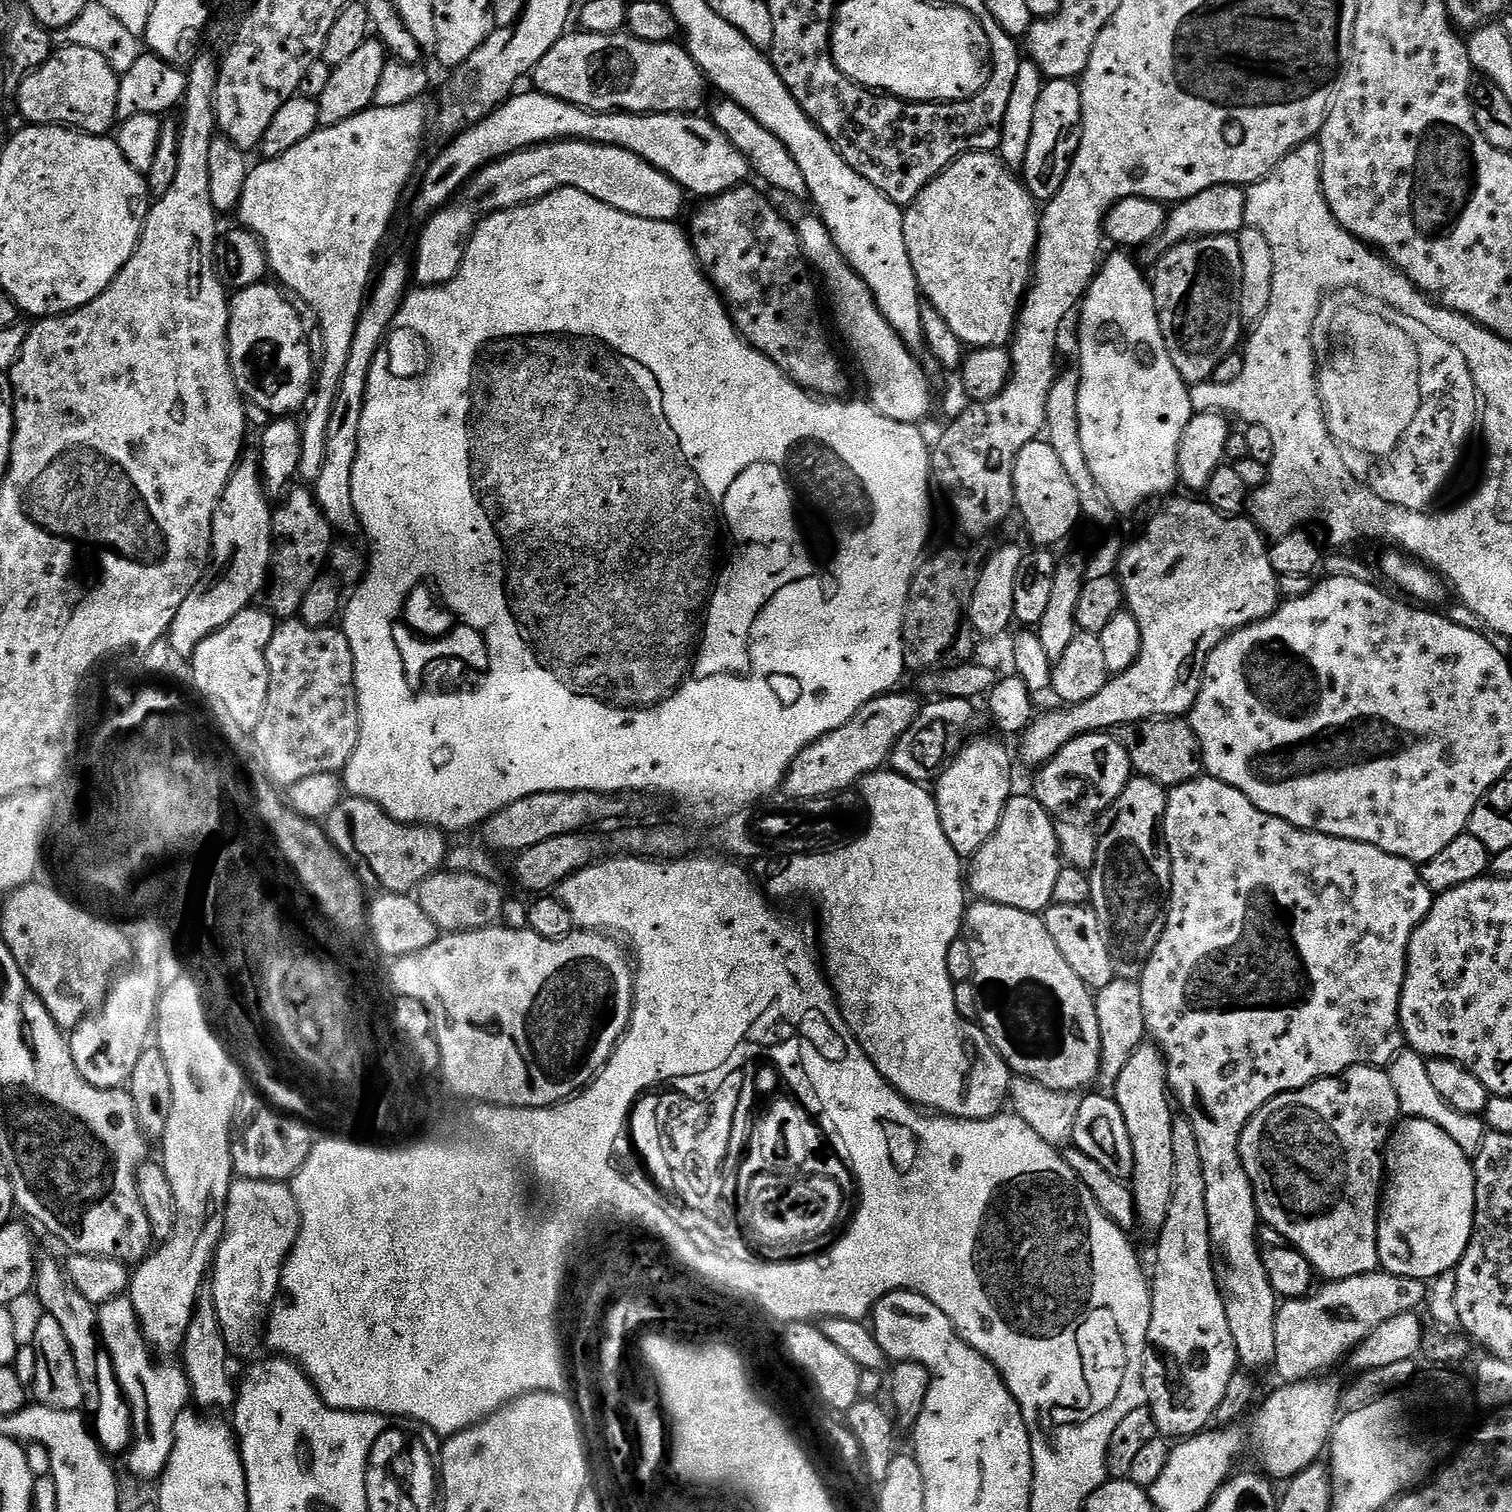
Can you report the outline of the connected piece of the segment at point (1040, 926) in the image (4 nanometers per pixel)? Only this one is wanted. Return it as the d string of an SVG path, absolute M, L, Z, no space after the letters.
M977 899L972 903L967 905L962 932L969 944L970 954L973 955L971 983L976 985L980 997L980 1015L978 1017L980 1027L984 1029L989 1042L995 1046L1000 1057L1006 1061L1017 1077L1041 1083L1042 1086L1046 1086L1052 1091L1079 1093L1081 1091L1079 1088L1086 1087L1091 1080L1095 1081L1100 1075L1100 1034L1093 989L1085 986L1082 978L1078 978L1078 974L1074 974L1074 970L1070 970L1066 958L1062 958L1062 953L1058 951L1058 946L1054 946L1054 938L1050 938L1050 930L1046 930L1043 919L1037 913L1014 910L1010 906L998 906L989 900Z

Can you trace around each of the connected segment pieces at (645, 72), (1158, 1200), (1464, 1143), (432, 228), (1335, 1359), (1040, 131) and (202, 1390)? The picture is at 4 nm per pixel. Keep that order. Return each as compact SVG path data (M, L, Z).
M583 30L569 31L542 57L530 73L535 91L570 102L589 112L638 112L641 114L696 114L704 104L704 72L680 42L659 44L642 42L627 34L594 34Z
M1144 1042L1133 1052L1118 1075L1114 1099L1118 1110L1122 1110L1122 1118L1126 1118L1126 1130L1130 1130L1130 1146L1134 1150L1134 1170L1130 1177L1130 1187L1136 1207L1136 1219L1141 1225L1158 1230L1168 1217L1174 1178L1174 1108L1170 1103L1168 1066L1164 1063L1164 1053L1159 1047Z
M1402 1050L1397 1054L1386 1071L1390 1082L1394 1082L1394 1094L1398 1094L1398 1106L1405 1117L1417 1120L1429 1120L1438 1126L1438 1130L1446 1130L1458 1146L1462 1146L1469 1158L1480 1151L1486 1135L1486 1124L1481 1117L1462 1114L1454 1110L1454 1106L1446 1106L1446 1102L1438 1094L1438 1090L1430 1083L1430 1074L1426 1074L1428 1060L1411 1050Z
M555 140L553 144L537 144L530 148L521 148L519 152L511 152L501 160L491 160L482 170L478 170L468 179L468 183L452 197L443 208L433 211L427 217L424 229L416 240L416 260L414 256L414 280L420 286L448 284L458 274L462 266L462 258L466 258L468 237L472 235L476 225L486 216L501 212L507 208L518 208L521 204L531 204L533 200L541 200L563 188L573 188L582 194L590 194L598 202L605 204L613 212L626 214L636 222L676 222L684 212L684 187L671 180L662 170L650 166L638 154L630 154L630 150L622 150L609 144L592 144L588 140Z
M1377 1270L1345 1280L1334 1280L1306 1296L1288 1298L1276 1313L1276 1368L1280 1380L1296 1383L1324 1374L1390 1318L1417 1311L1427 1301L1428 1286L1423 1280L1391 1276Z
M1048 80L1038 98L1038 107L1034 109L1034 130L1030 130L1030 142L1026 150L1022 179L1024 187L1037 202L1047 202L1062 190L1062 182L1066 182L1066 174L1070 170L1070 162L1080 145L1082 130L1082 94L1076 80Z
M201 1295L200 1299L196 1301L196 1309L184 1335L183 1356L182 1367L188 1376L190 1396L195 1407L200 1410L231 1409L235 1405L238 1388L234 1380L232 1384L232 1376L228 1373L230 1353L222 1338L222 1326L218 1322L218 1310L214 1306L211 1295Z

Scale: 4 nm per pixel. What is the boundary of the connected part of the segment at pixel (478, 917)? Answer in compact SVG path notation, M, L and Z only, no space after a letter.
M441 870L420 883L418 899L422 910L426 910L441 933L477 932L480 928L493 927L501 919L506 896L500 893L500 887L499 883L487 881L485 877Z

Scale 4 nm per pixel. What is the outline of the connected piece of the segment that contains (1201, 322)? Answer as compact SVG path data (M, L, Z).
M1198 236L1184 240L1181 244L1171 245L1168 253L1156 264L1156 277L1151 277L1152 293L1156 296L1158 322L1162 326L1162 338L1174 362L1174 370L1191 386L1212 380L1214 370L1222 358L1237 351L1240 340L1240 287L1242 286L1242 254L1238 250L1236 236Z

